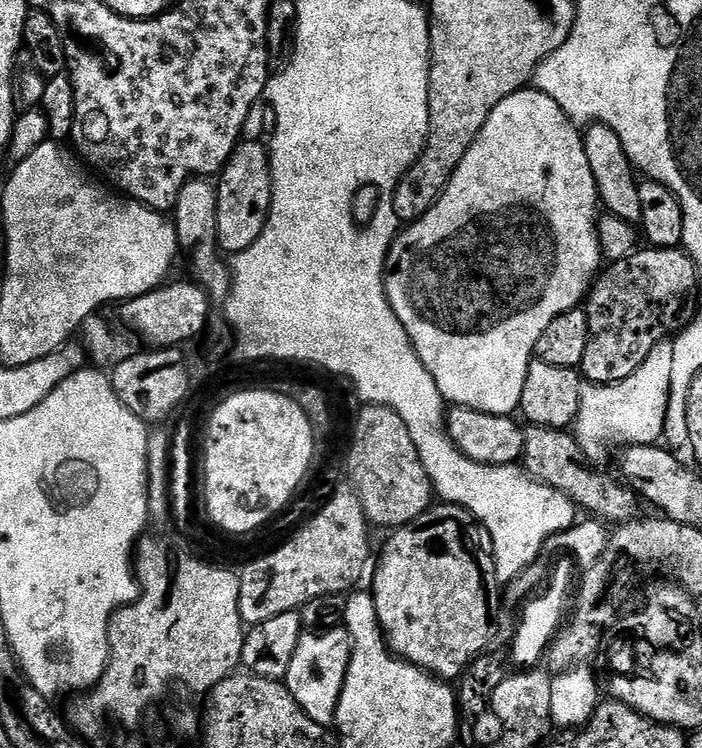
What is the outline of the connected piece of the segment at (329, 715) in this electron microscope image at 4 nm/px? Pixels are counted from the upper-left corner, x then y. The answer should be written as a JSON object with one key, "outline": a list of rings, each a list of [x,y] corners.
{"outline":[[[341,626],[325,632],[305,631],[298,642],[298,650],[294,650],[294,658],[290,661],[290,670],[286,683],[290,694],[294,694],[294,702],[314,718],[326,730],[336,723],[336,711],[342,694],[342,686],[346,682],[346,670],[352,657],[352,639],[348,629]]]}

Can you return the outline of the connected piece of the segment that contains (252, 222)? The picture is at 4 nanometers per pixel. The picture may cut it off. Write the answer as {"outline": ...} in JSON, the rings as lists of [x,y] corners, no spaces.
{"outline":[[[244,138],[224,163],[216,189],[216,243],[224,254],[235,254],[254,246],[266,226],[272,205],[272,171],[268,149],[256,138]]]}

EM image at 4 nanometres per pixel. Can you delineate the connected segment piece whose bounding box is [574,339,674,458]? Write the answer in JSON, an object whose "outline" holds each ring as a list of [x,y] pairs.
{"outline":[[[666,339],[650,350],[646,362],[642,362],[630,378],[617,384],[581,383],[574,435],[588,457],[597,458],[615,444],[655,445],[663,437],[670,402],[670,362],[673,358],[672,340]]]}

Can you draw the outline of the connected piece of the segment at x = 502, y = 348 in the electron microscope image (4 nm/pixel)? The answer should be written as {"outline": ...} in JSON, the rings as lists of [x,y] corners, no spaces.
{"outline":[[[525,86],[519,92],[502,98],[502,102],[494,106],[490,118],[486,118],[486,126],[482,126],[466,158],[462,158],[458,170],[454,170],[450,182],[439,195],[425,210],[424,217],[414,221],[408,229],[405,227],[392,244],[388,261],[384,264],[386,298],[394,314],[398,314],[398,322],[402,322],[418,358],[422,358],[422,366],[430,370],[438,390],[449,405],[472,408],[475,412],[495,416],[512,416],[520,407],[522,386],[526,386],[526,374],[534,359],[538,338],[542,338],[546,326],[550,326],[554,318],[566,314],[571,308],[581,307],[590,291],[590,285],[602,268],[597,220],[598,209],[601,207],[600,195],[594,174],[590,170],[590,162],[586,159],[581,129],[569,120],[562,106],[554,102],[554,98],[545,92],[536,91],[535,87]]]}

